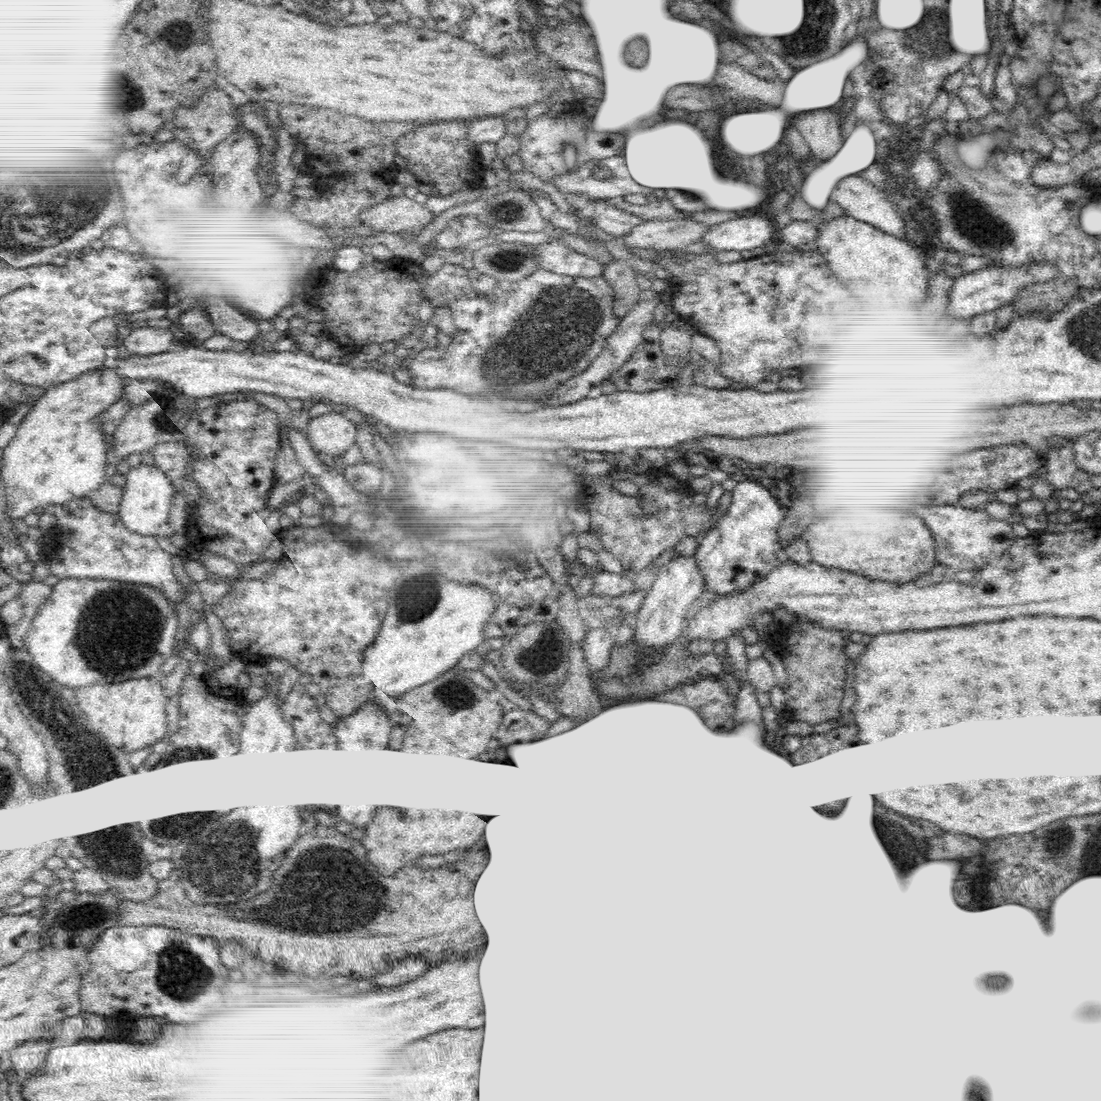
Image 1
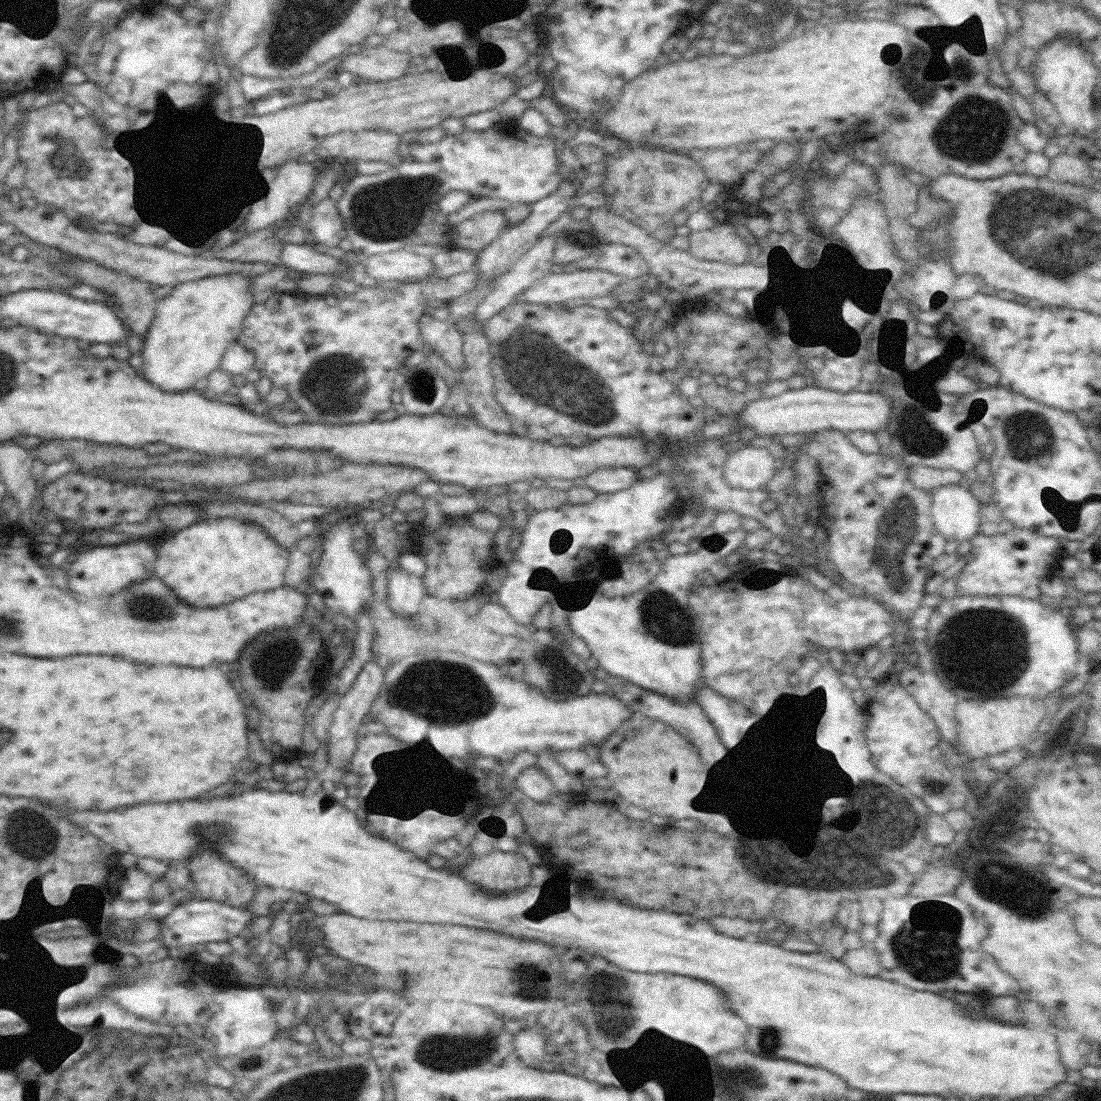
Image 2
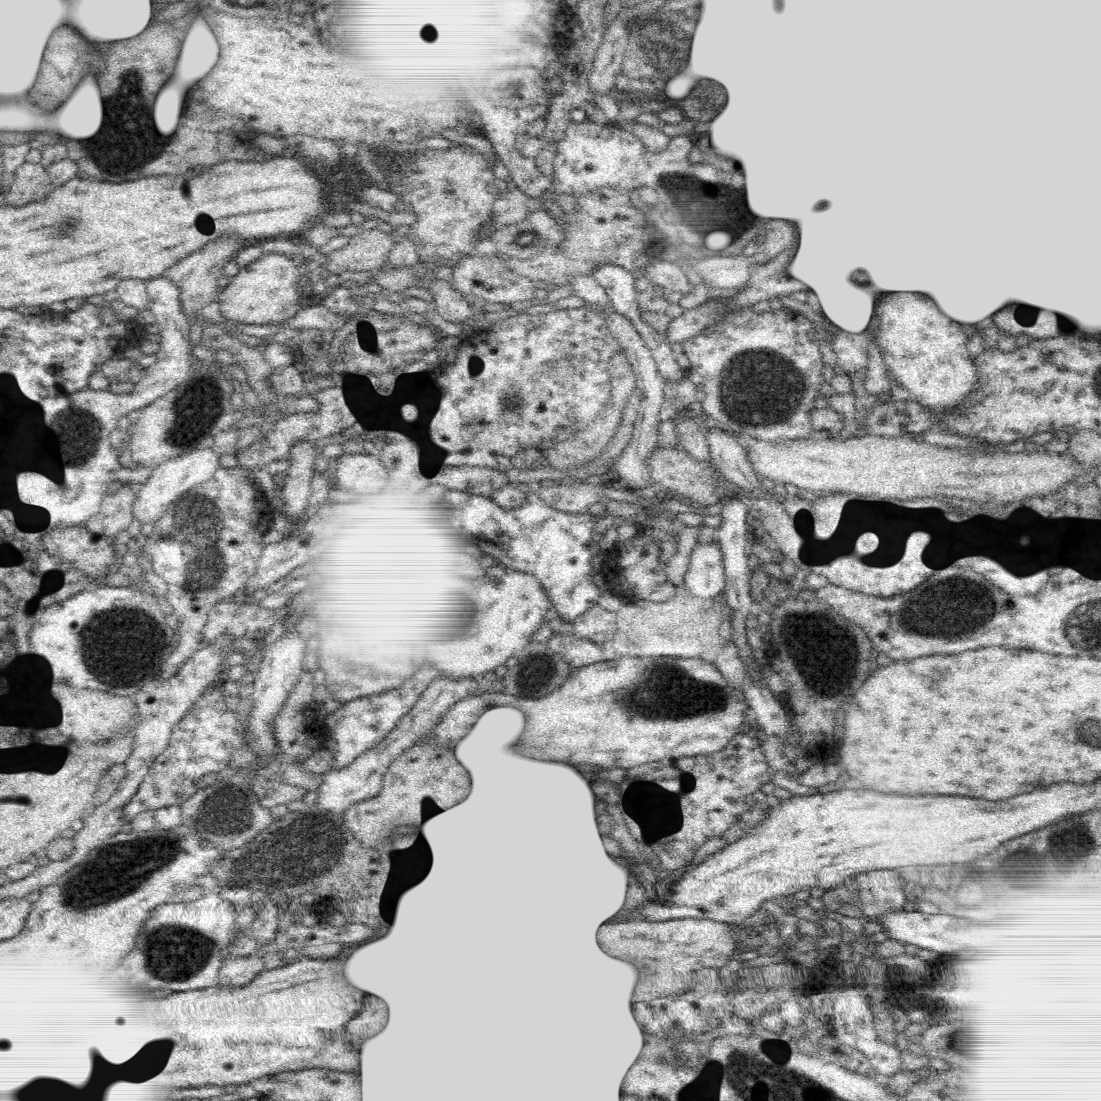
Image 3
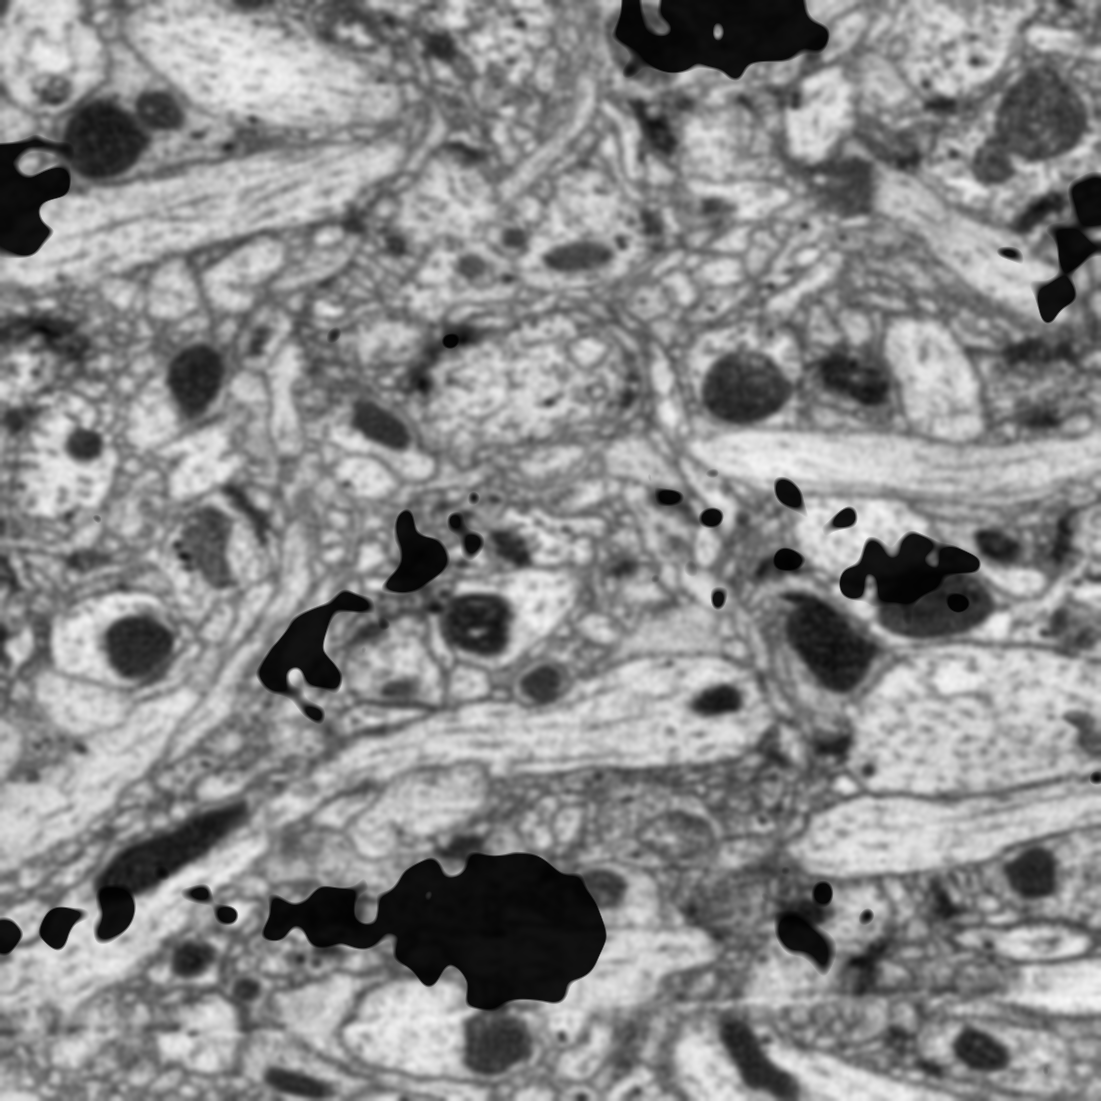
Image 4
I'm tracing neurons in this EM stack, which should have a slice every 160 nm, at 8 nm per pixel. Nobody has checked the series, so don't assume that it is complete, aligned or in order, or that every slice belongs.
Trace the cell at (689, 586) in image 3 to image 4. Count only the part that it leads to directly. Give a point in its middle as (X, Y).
(708, 544)

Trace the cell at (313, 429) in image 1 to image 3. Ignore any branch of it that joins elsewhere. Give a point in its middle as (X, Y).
(364, 475)

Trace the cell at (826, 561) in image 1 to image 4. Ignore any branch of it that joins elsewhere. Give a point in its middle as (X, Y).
(855, 539)

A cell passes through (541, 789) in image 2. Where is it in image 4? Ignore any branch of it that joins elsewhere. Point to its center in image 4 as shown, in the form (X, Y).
(567, 826)

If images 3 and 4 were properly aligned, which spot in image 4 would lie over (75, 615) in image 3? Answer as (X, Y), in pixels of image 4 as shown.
(87, 619)

